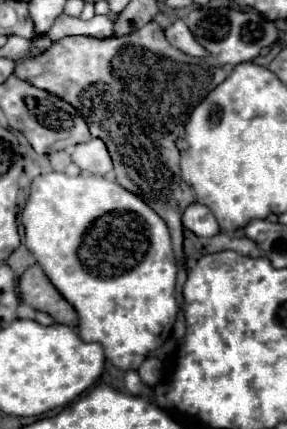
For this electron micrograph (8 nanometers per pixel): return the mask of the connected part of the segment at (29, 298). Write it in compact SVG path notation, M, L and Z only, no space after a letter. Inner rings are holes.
M31 265L19 279L19 299L21 303L33 307L35 311L49 313L55 323L77 327L77 313L75 309L59 297L59 291L51 285L39 265Z

